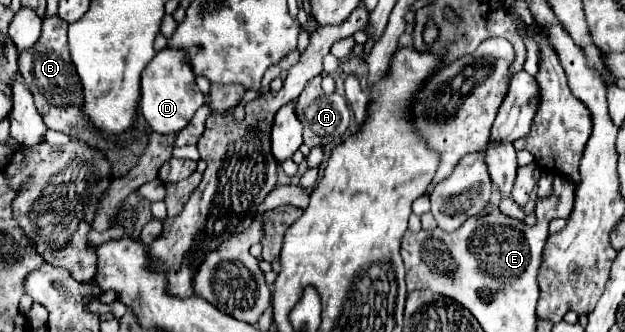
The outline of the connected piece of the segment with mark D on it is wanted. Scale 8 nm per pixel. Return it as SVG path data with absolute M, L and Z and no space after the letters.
M174 48L160 50L142 72L138 112L146 118L146 122L154 132L160 134L180 132L188 124L192 114L204 104L204 100L206 100L204 94L194 82L194 72L184 50L174 50Z

